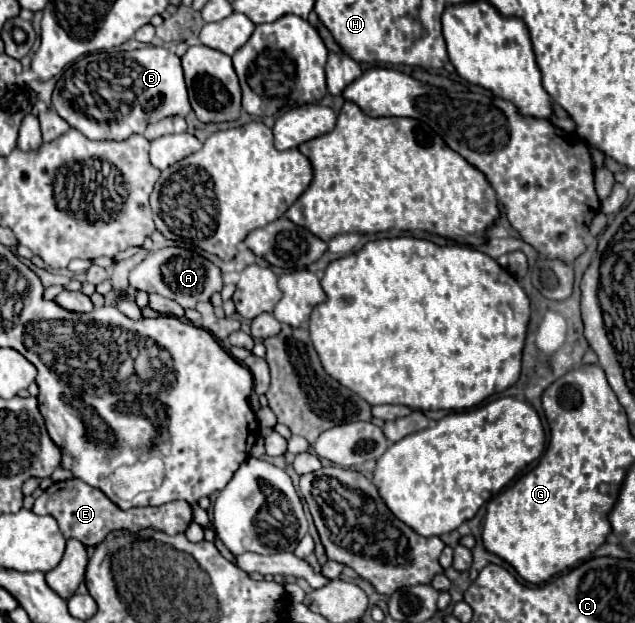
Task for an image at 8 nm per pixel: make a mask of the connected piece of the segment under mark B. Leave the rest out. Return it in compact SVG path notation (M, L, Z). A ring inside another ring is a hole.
M145 46L133 52L93 52L71 64L61 74L53 90L53 110L89 140L125 140L131 134L143 134L149 122L159 122L167 116L187 116L191 112L191 104L183 80L181 60L167 48Z

